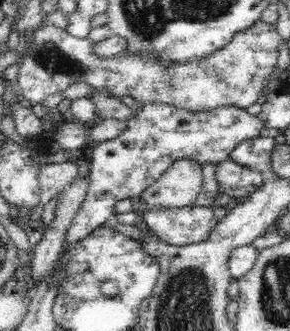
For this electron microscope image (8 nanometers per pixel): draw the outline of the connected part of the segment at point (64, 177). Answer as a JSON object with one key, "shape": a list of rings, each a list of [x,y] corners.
{"shape":[[[70,161],[63,163],[45,163],[38,171],[37,179],[41,188],[39,201],[30,209],[31,221],[42,220],[44,206],[60,191],[68,188],[78,176],[78,165]]]}

